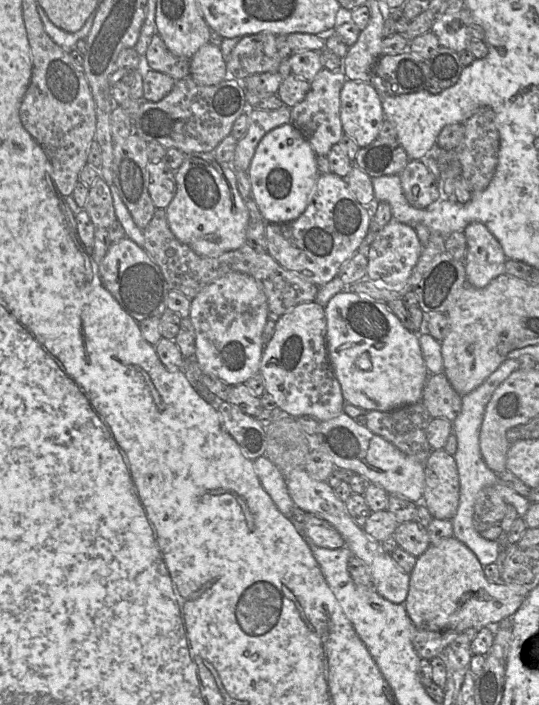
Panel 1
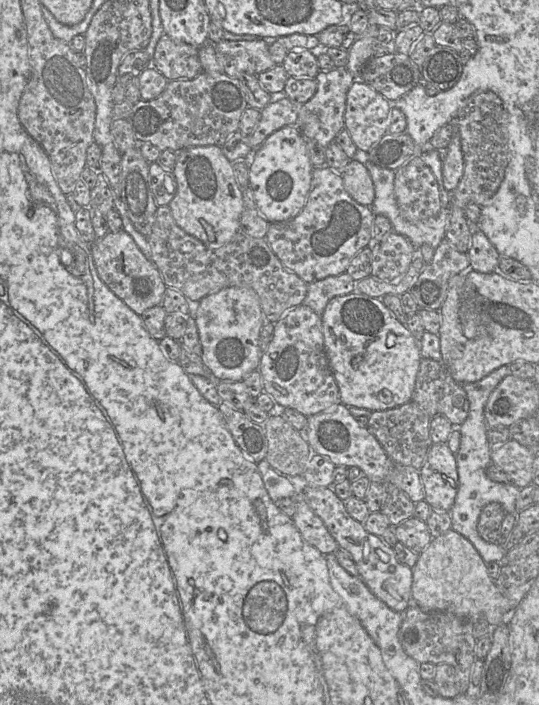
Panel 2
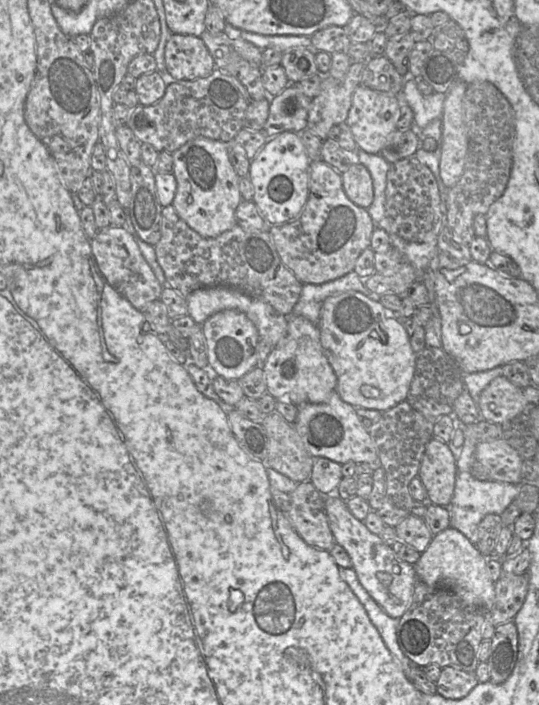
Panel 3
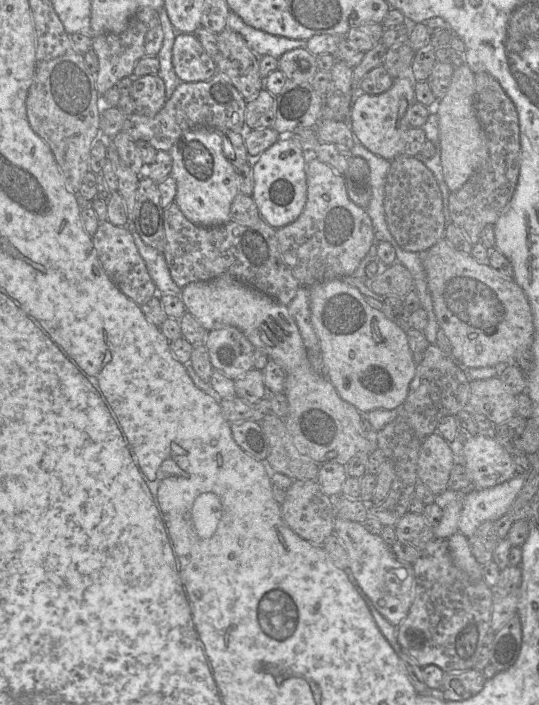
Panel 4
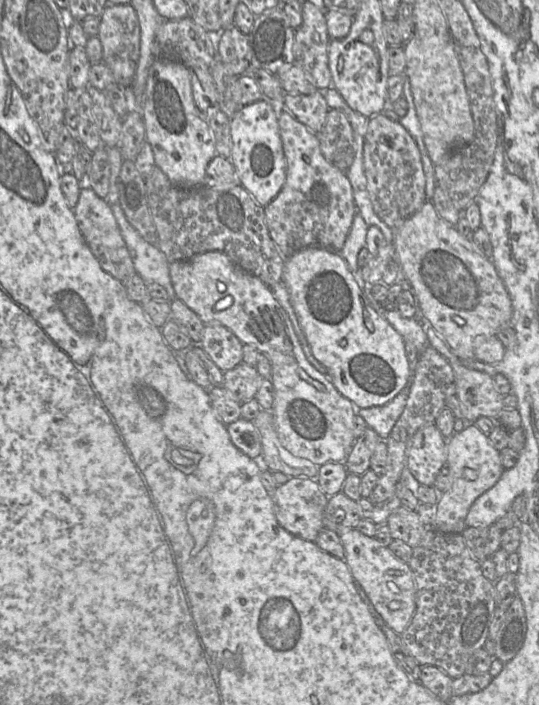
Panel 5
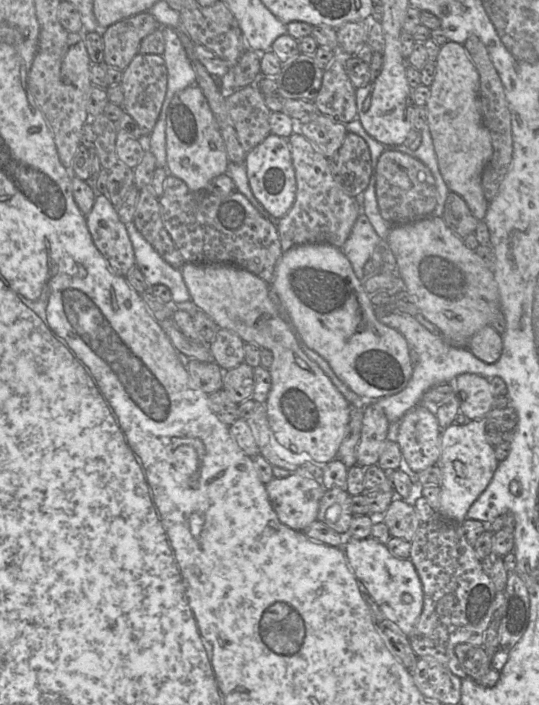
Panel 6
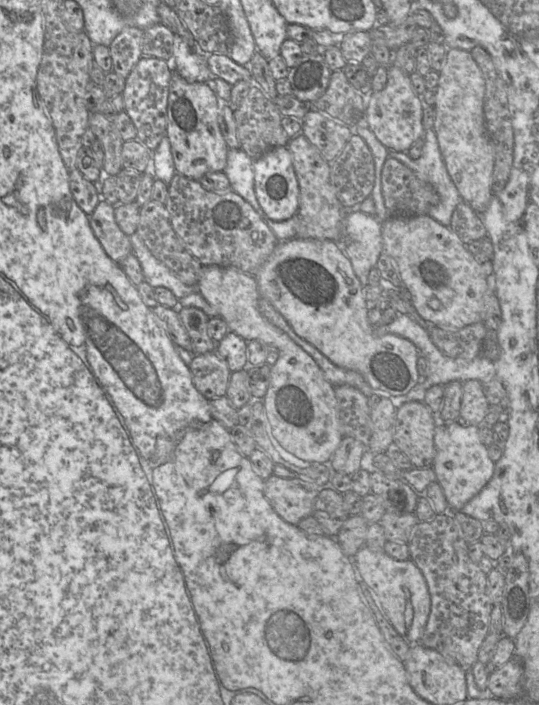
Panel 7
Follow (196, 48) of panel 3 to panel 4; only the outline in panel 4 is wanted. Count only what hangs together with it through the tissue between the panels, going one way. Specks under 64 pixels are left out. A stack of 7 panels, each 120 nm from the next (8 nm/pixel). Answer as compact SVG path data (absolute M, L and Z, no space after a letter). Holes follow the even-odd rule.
M177 34L172 50L172 64L181 82L208 81L218 72L214 60L194 34Z

